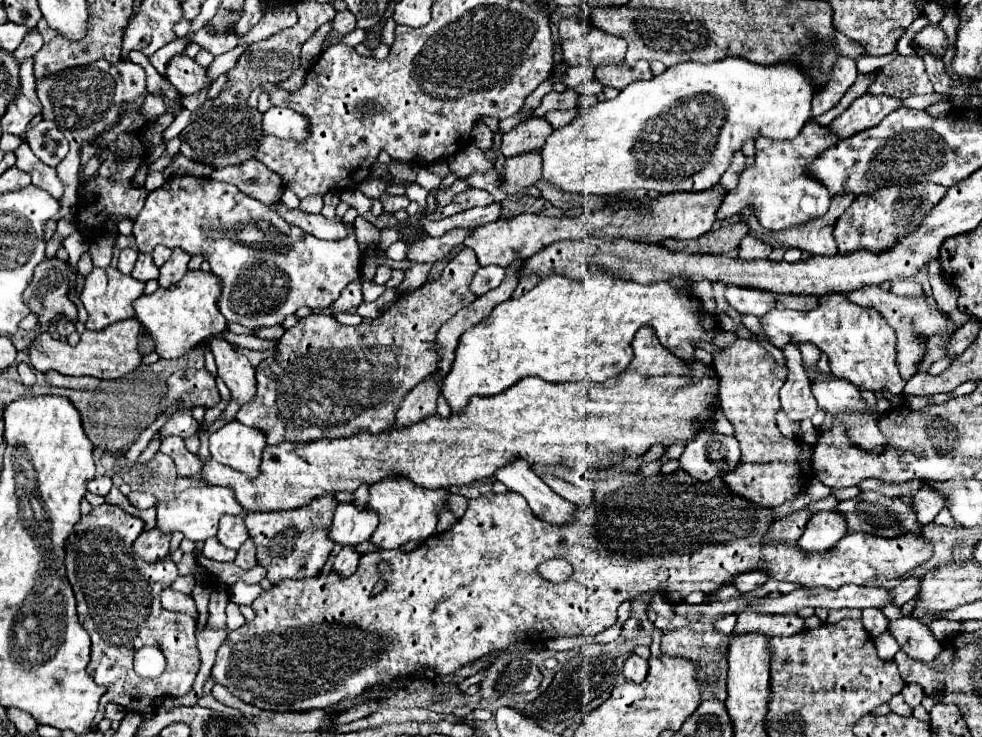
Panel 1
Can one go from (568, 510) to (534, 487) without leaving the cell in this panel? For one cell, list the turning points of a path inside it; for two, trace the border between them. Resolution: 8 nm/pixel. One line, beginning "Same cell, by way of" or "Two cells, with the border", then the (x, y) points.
Same cell, by way of (549, 500)

